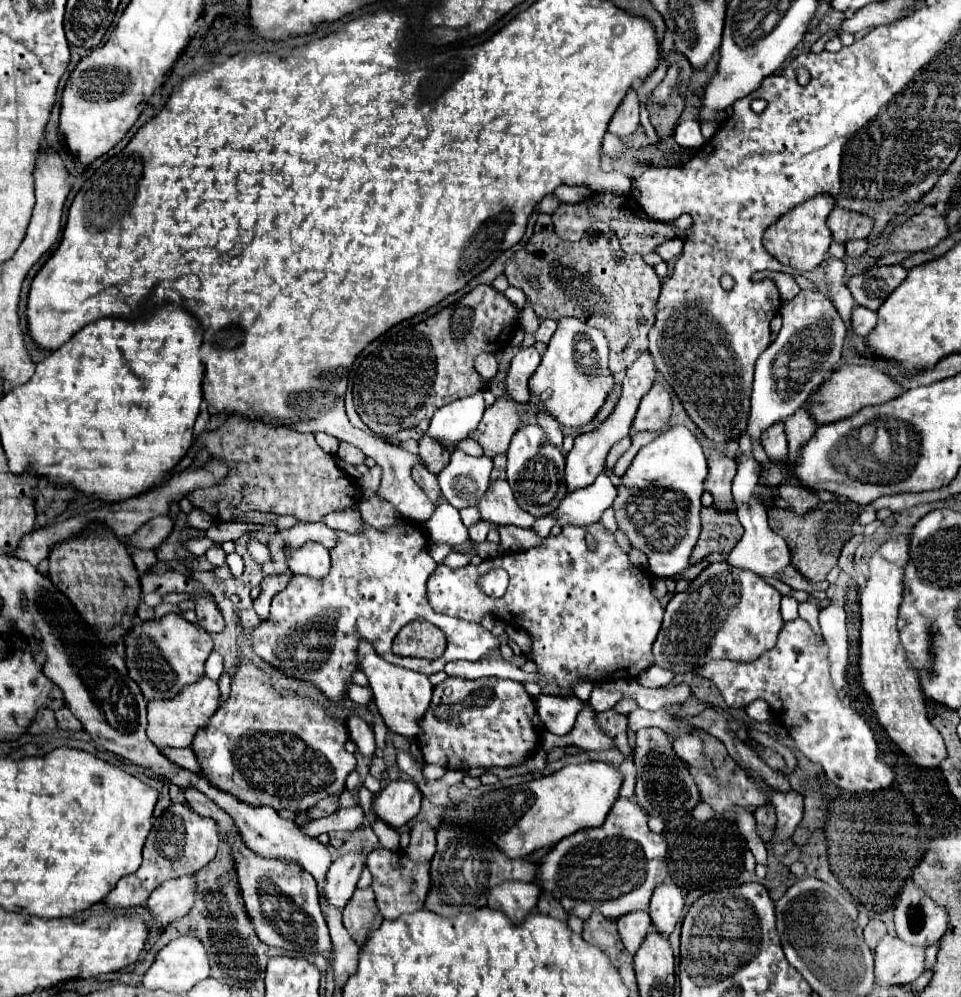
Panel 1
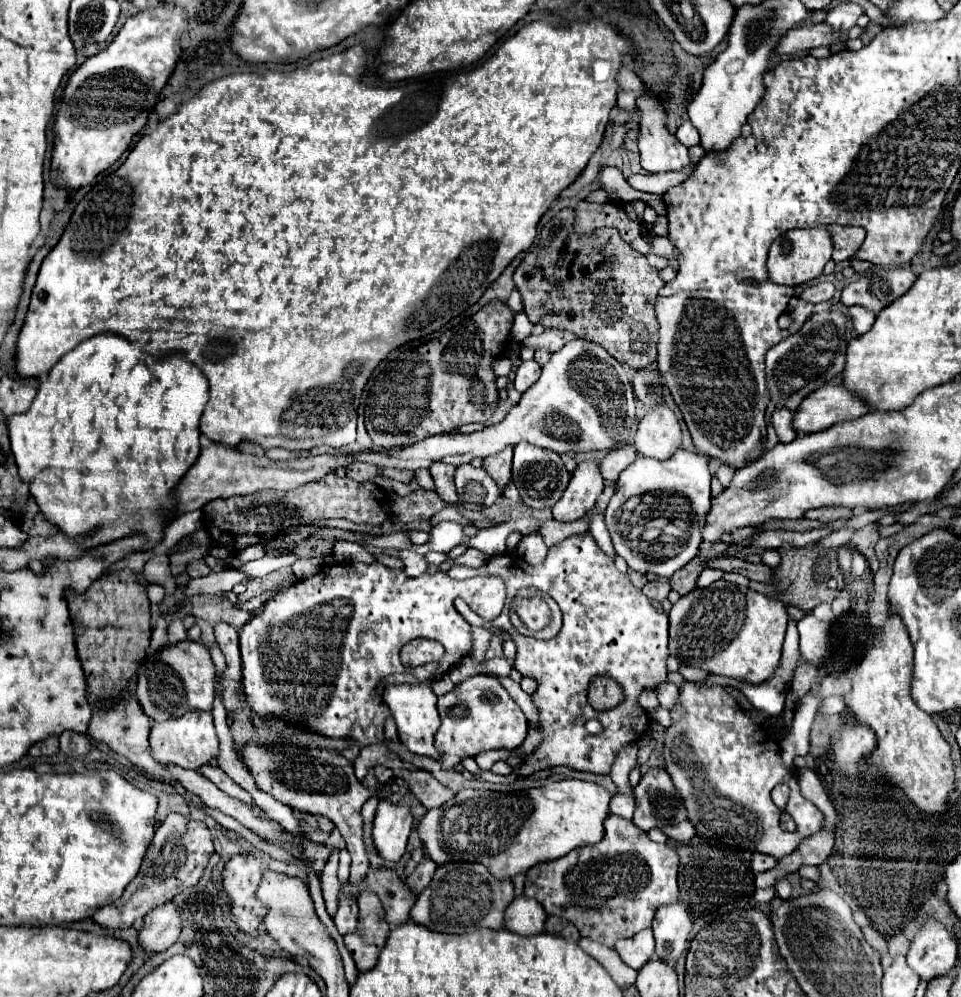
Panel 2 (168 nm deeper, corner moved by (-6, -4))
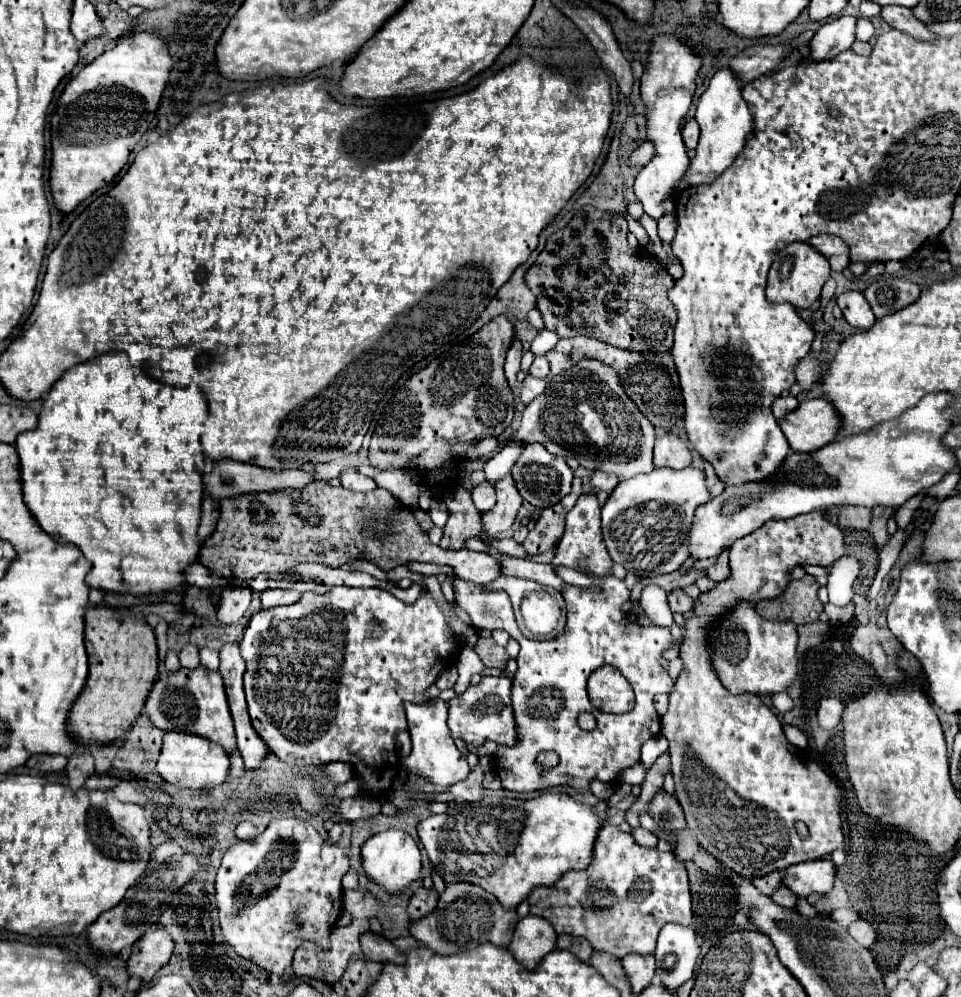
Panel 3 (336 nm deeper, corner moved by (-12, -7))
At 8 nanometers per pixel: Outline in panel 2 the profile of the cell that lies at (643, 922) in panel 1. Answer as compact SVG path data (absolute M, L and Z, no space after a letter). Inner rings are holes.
M649 928L637 932L633 938L619 940L615 944L615 950L621 956L621 960L633 970L641 970L653 958L653 948L655 948L655 940Z

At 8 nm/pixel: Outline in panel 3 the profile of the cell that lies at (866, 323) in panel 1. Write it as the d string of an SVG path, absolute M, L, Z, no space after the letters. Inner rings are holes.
M847 291L837 297L837 305L843 311L843 317L849 321L849 325L859 329L871 329L875 325L875 315L865 301L861 291Z

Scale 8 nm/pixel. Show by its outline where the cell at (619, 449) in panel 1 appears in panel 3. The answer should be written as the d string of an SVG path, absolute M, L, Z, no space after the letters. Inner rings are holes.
M595 471L593 477L591 477L591 485L597 487L597 489L605 489L605 491L613 491L617 487L619 479L613 477L611 473L601 473L601 471Z

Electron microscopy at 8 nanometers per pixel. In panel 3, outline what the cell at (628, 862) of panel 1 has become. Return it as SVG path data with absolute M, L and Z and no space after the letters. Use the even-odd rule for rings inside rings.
M605 823L597 835L597 845L593 851L593 861L583 871L567 871L553 887L535 887L529 893L531 913L545 917L553 929L577 937L585 937L593 949L607 951L615 957L625 957L629 953L649 955L655 951L657 935L661 927L669 921L691 925L691 893L687 883L687 869L673 853L657 851L655 847L643 847L633 841L631 833L623 833L617 825Z

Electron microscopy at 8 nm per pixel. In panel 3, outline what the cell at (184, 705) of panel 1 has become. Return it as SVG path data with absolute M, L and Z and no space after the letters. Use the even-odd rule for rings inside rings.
M167 731L163 737L163 749L157 761L157 773L175 787L207 789L225 781L229 773L229 757L225 749L221 749L221 745L209 741L207 737Z

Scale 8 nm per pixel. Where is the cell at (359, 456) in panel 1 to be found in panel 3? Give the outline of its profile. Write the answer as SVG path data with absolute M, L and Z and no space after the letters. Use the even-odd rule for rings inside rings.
M347 469L347 471L341 475L341 485L343 485L345 489L363 491L363 493L373 491L373 489L377 487L371 477L367 477L367 475L359 473L359 471L353 471L353 469Z

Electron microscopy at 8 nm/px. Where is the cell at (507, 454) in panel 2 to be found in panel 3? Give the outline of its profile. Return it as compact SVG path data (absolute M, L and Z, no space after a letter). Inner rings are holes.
M507 473L503 479L495 481L493 487L497 491L497 505L491 511L481 513L483 533L489 535L491 539L495 539L497 533L511 529L511 525L521 509L521 503L523 503L523 497L517 493L517 487L513 485L511 473Z

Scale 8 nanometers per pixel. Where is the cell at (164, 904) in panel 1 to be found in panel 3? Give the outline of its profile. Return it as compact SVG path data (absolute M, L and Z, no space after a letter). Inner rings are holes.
M151 925L147 933L133 945L127 971L143 981L151 981L155 973L169 961L173 947L173 937L169 937L167 929Z

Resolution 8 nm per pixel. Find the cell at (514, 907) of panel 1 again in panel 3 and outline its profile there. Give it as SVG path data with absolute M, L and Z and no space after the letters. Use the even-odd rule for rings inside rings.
M529 913L517 923L513 941L509 943L509 951L527 969L533 969L537 961L543 959L545 953L555 949L555 941L557 941L557 933L549 925L549 921L541 917L531 917Z

